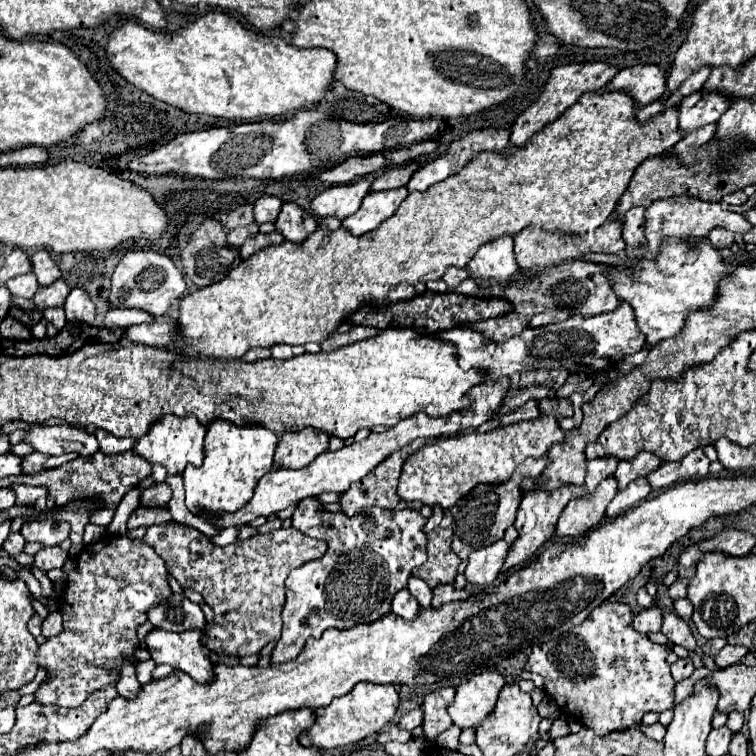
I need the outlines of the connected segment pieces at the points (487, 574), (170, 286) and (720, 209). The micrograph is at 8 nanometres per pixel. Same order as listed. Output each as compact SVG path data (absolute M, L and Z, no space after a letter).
M499 540L487 548L479 548L469 554L467 558L467 568L465 568L465 578L473 586L489 586L495 582L505 554L509 550L509 544L505 540Z
M133 250L127 252L117 270L111 276L111 294L109 294L109 304L111 308L135 308L149 312L151 316L163 316L171 302L175 302L187 288L181 270L173 264L169 256L163 256L159 252L151 250Z
M679 196L679 198L667 198L667 200L657 200L649 206L647 210L647 242L649 242L649 252L657 254L661 250L663 238L699 238L705 240L713 228L725 228L735 234L747 234L753 226L743 214L727 210L721 202L701 202L691 196Z

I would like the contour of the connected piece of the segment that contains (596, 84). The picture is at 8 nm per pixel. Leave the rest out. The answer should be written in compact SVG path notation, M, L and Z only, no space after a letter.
M581 62L581 64L567 64L567 66L559 66L555 70L551 70L551 78L543 90L543 94L539 96L539 100L535 104L531 104L511 126L511 136L509 136L509 144L513 148L523 148L529 138L533 134L537 134L539 130L545 128L545 124L553 122L555 118L559 118L569 106L573 106L585 92L597 92L601 90L613 76L617 74L617 70L609 64L603 62Z

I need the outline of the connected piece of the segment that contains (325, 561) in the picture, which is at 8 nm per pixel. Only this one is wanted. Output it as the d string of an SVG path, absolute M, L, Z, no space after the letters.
M317 498L301 500L291 516L292 527L311 538L321 538L329 544L327 554L319 560L307 562L295 568L287 578L287 602L283 608L283 636L271 652L271 664L283 664L295 660L303 650L307 638L319 638L327 628L353 628L357 624L371 624L391 612L393 596L407 586L413 568L427 560L427 534L423 526L427 522L419 510L401 510L391 514L389 510L373 508L369 514L349 518L343 512L327 512Z

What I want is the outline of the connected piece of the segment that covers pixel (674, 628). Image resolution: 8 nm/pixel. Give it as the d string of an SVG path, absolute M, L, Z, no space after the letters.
M667 612L667 614L663 616L663 628L661 628L661 632L663 632L673 644L679 644L679 646L687 648L689 652L693 652L693 650L697 648L689 624L687 624L683 618L679 618L677 614L673 614L673 612Z

